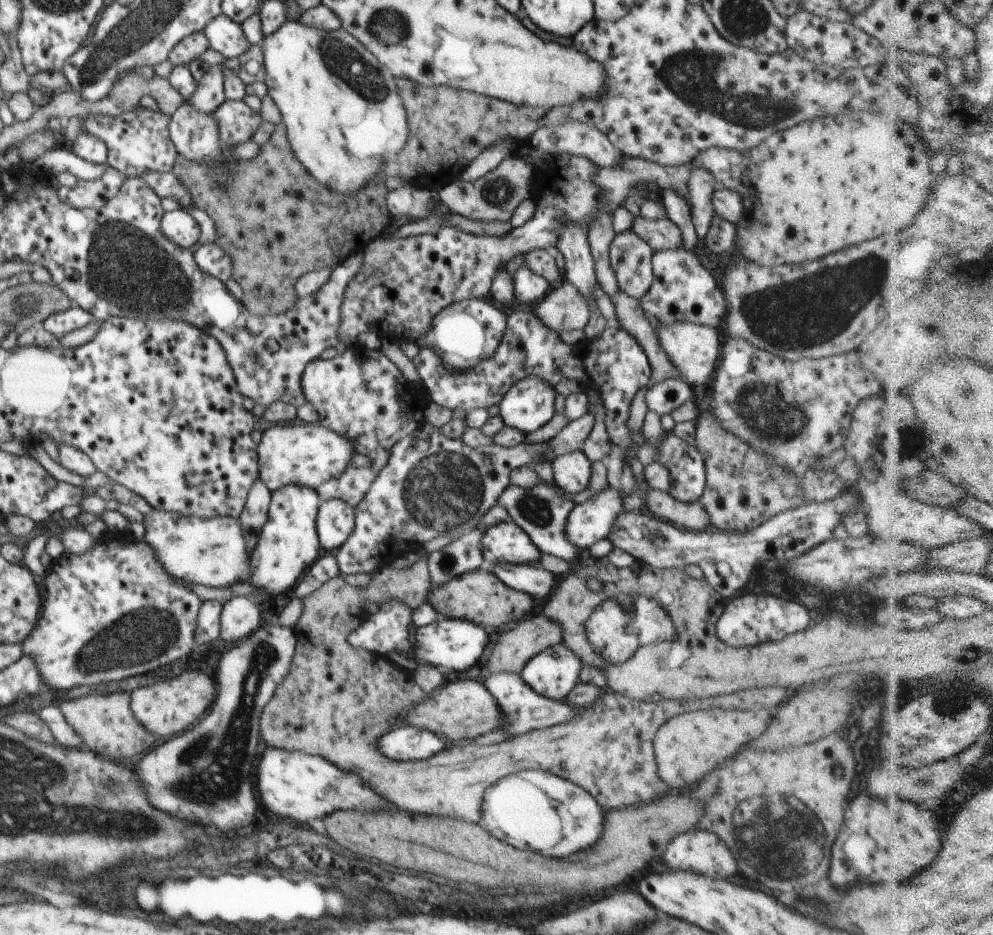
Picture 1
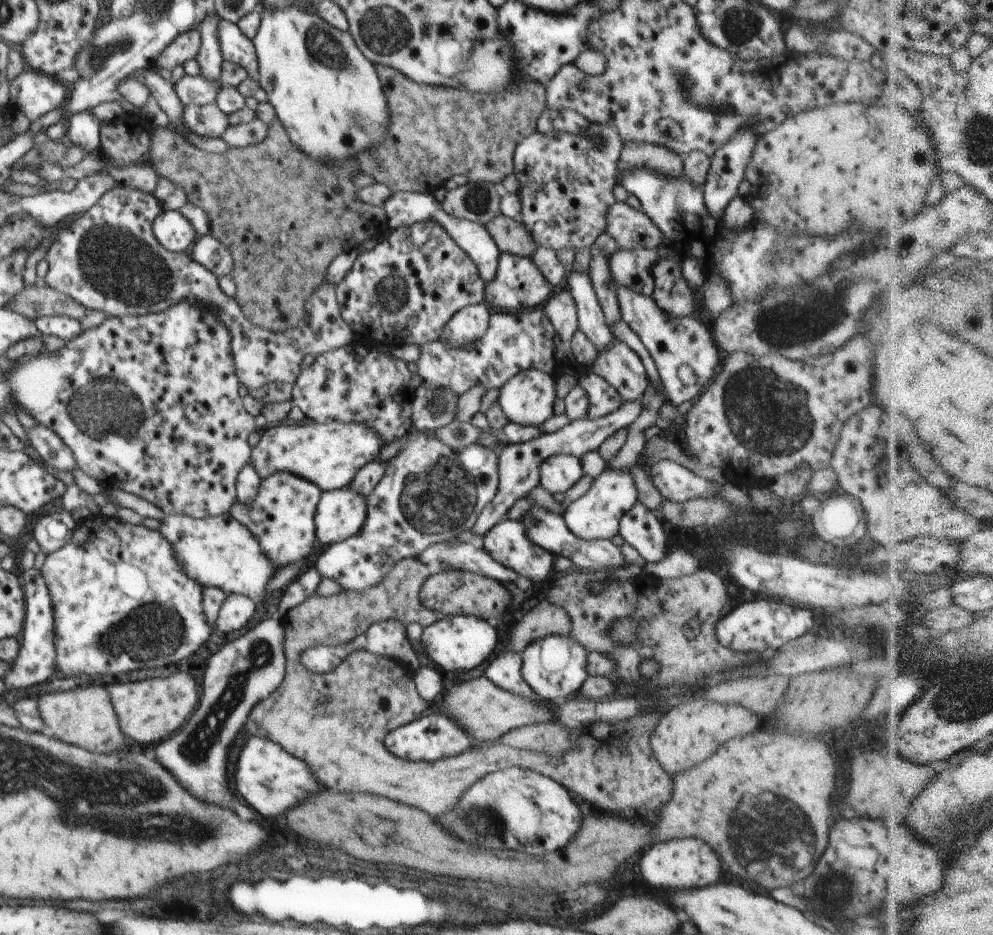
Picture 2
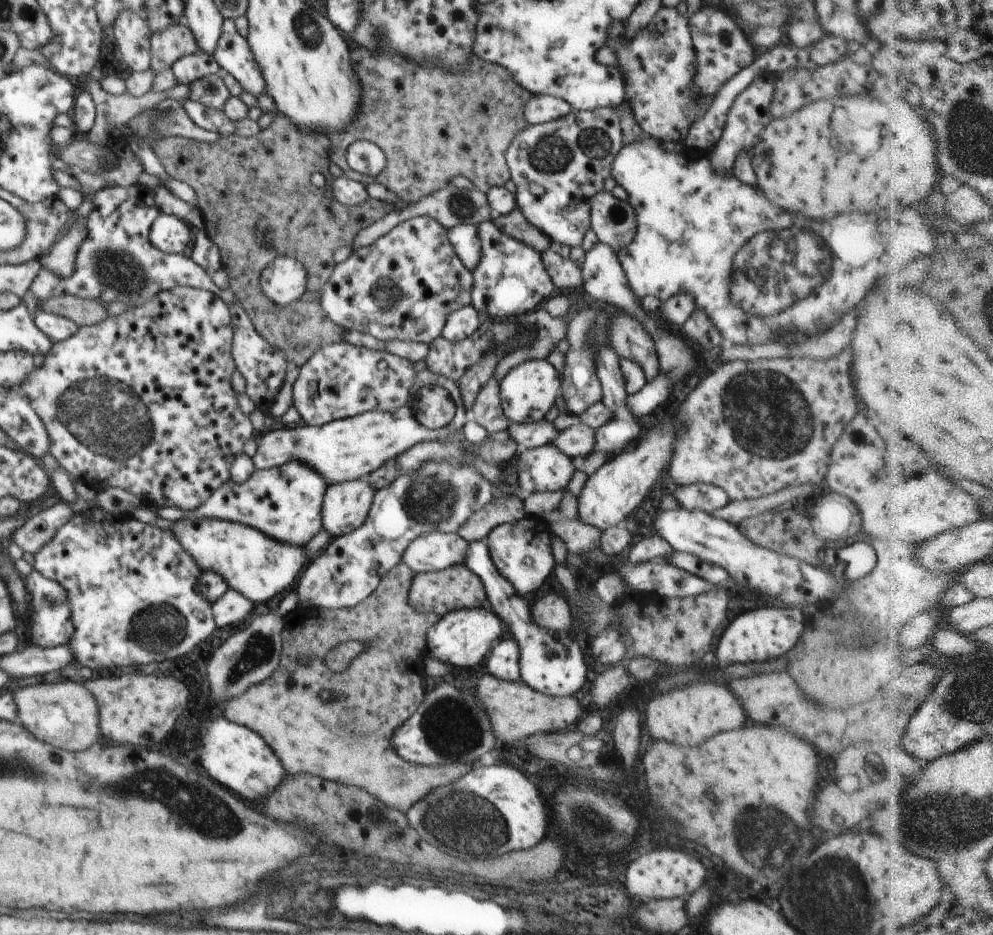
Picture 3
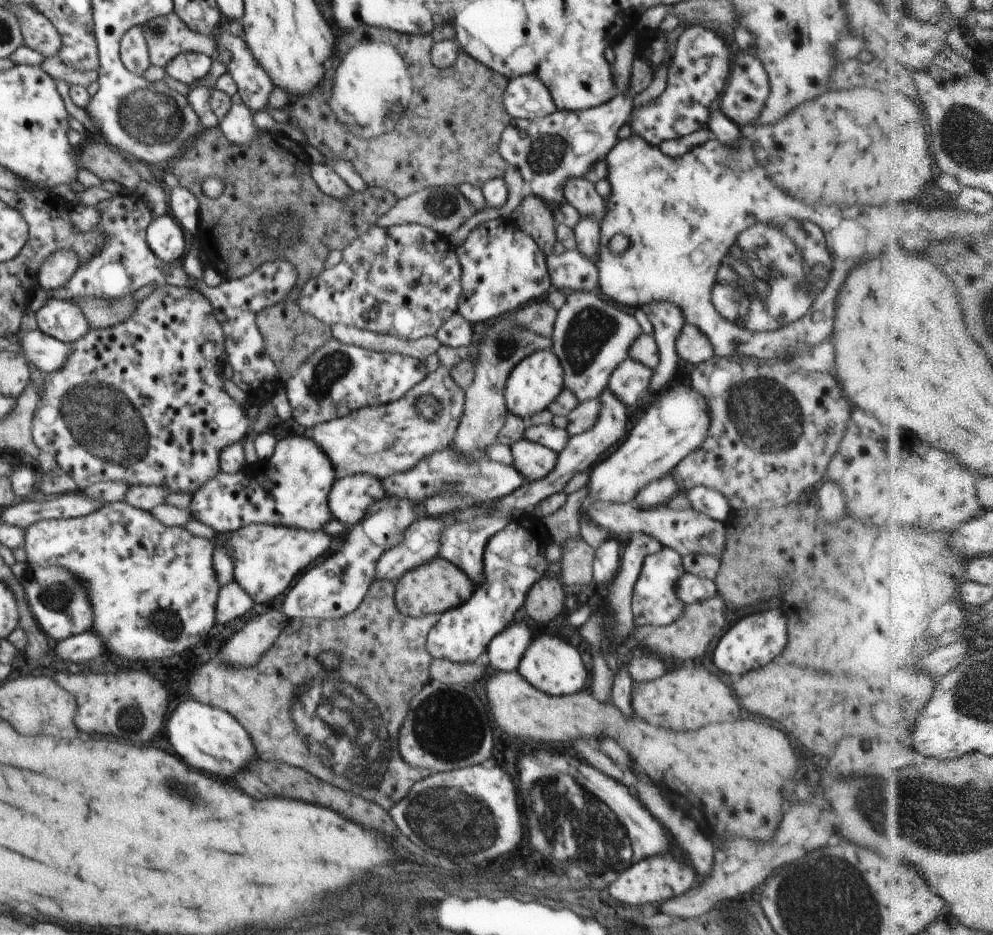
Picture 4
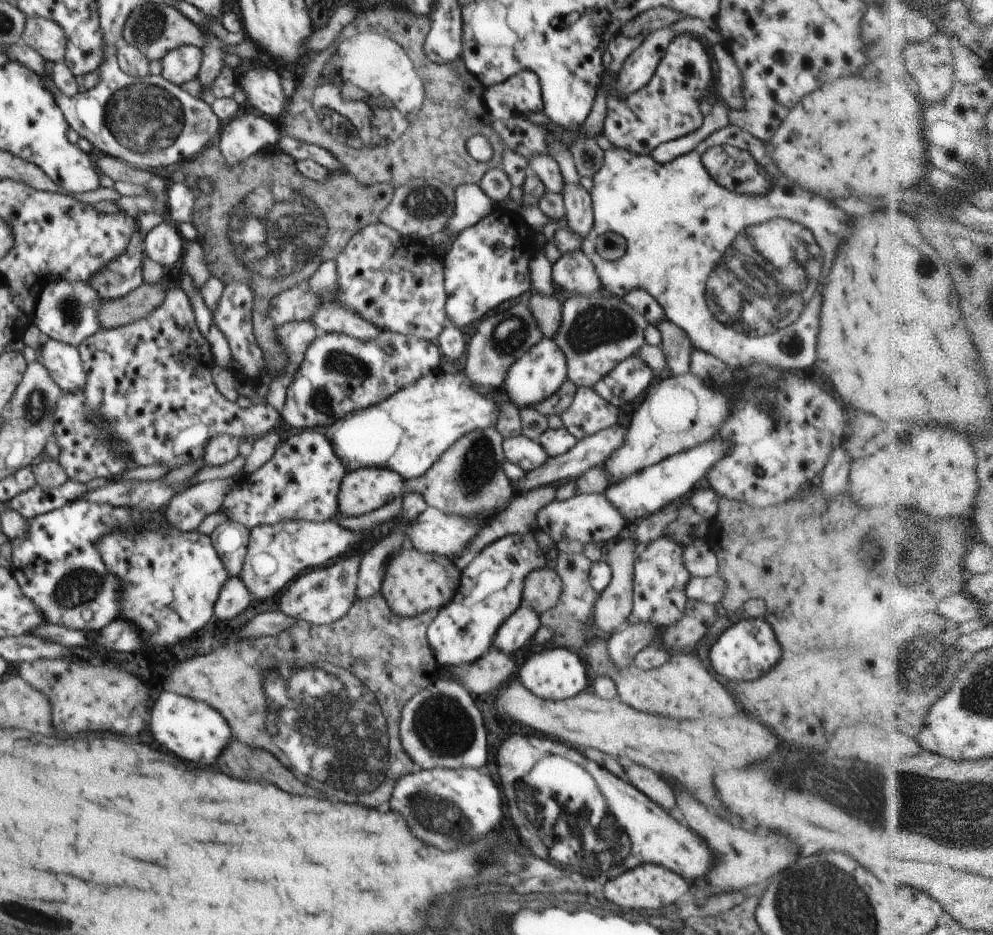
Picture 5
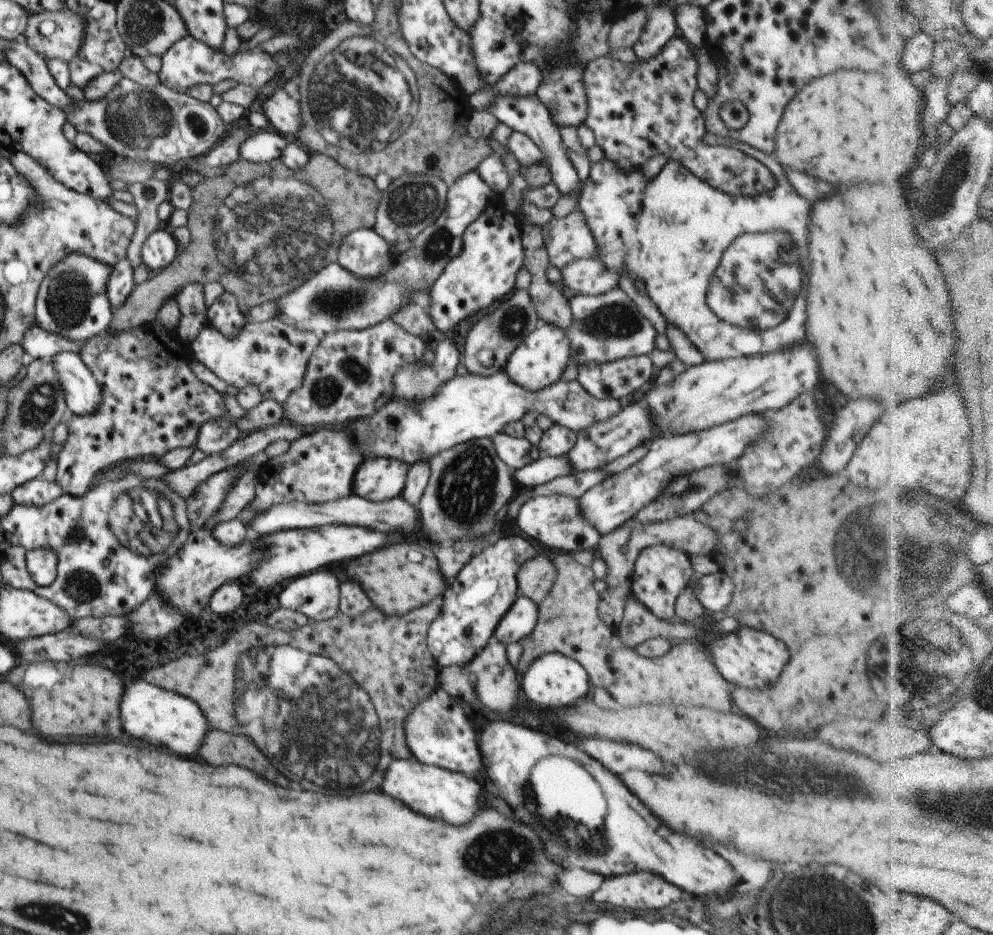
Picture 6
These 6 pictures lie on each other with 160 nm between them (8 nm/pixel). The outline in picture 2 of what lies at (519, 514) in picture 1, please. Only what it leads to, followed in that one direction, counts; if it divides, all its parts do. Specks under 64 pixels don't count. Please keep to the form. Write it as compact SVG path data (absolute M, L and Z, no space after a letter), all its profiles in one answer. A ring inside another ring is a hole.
M533 504L528 507L528 510L523 514L523 525L528 538L538 546L546 549L554 556L566 557L571 560L578 570L595 571L610 569L612 567L619 568L627 566L631 562L621 554L621 549L617 547L611 539L596 539L593 541L585 541L578 538L567 527L564 517L560 513L549 511L546 507L538 504Z

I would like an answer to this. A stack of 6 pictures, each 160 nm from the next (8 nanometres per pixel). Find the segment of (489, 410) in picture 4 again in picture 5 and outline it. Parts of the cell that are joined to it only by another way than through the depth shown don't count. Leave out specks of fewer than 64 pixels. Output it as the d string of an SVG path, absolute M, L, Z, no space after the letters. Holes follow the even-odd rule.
M524 302L510 306L498 314L484 317L477 327L467 345L465 375L476 385L500 391L508 369L544 336ZM495 426L476 429L462 435L432 465L430 470L413 479L406 479L402 492L390 503L378 510L372 510L362 516L349 516L335 520L344 529L355 532L370 532L378 524L386 523L401 513L402 502L409 494L418 493L427 502L428 507L439 508L443 513L464 515L467 518L495 515L506 507L516 495L516 490L503 469L503 436Z

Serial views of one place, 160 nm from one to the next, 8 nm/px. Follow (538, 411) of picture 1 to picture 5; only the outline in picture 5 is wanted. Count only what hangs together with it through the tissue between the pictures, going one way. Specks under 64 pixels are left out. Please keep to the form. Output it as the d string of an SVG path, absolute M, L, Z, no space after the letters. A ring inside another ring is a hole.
M543 337L508 369L501 390L520 409L552 396L567 379L567 362L562 349L553 338Z

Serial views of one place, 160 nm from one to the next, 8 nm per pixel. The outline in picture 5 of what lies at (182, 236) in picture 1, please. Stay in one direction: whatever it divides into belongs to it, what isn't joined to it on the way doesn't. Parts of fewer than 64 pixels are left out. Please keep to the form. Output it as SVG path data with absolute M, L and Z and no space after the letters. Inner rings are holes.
M162 221L152 228L143 241L146 256L158 262L167 271L183 256L185 240L179 229L168 222Z

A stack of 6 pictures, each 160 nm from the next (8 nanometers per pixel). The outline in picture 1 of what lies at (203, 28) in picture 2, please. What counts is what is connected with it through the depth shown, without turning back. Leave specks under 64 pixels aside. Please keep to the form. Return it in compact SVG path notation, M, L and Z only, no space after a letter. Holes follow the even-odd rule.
M218 65L210 66L203 78L197 82L196 90L187 98L196 111L213 113L227 98L223 87L223 68Z

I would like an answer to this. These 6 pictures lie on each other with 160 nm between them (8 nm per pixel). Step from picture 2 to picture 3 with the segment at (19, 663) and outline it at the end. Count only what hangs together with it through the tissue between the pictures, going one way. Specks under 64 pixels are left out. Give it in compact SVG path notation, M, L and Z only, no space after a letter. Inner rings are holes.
M34 569L27 576L22 576L28 594L28 620L32 645L49 649L58 645L66 645L74 632L71 621L67 594L61 584L46 578Z

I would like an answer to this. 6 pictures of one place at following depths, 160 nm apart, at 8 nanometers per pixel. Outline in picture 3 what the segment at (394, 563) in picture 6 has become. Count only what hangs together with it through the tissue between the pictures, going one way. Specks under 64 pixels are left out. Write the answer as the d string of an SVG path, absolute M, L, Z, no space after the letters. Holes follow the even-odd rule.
M464 564L441 571L417 573L409 590L409 603L418 611L433 612L440 618L458 609L488 608L482 580Z

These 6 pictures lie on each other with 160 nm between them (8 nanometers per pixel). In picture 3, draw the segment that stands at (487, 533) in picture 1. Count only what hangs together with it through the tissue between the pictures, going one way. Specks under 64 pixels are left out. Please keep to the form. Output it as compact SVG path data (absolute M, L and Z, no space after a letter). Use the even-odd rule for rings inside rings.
M526 516L513 523L496 526L487 536L489 553L498 572L509 580L515 591L524 597L526 592L538 590L555 568L555 558L551 545L552 532L540 520Z

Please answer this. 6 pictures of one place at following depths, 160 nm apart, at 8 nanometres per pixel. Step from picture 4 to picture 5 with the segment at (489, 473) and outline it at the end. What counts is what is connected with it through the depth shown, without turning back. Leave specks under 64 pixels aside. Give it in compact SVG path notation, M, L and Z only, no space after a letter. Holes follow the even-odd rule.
M619 424L591 434L587 433L586 436L577 441L568 452L555 457L549 456L548 460L540 466L540 468L526 471L518 482L512 484L516 492L520 493L548 485L577 480L579 476L582 476L587 470L602 466L603 462L611 455L611 452L614 452L614 449L617 449L623 444L625 434L626 429Z

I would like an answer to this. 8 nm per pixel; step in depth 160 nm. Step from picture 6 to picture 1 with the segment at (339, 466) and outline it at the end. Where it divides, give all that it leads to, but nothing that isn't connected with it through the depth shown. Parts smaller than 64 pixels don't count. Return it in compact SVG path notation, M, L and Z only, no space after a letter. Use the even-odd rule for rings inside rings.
M288 485L271 492L268 520L261 528L257 545L251 552L249 566L251 575L248 583L254 586L254 588L266 592L269 598L294 590L298 580L312 566L313 562L318 558L318 554L320 554L321 544L319 543L316 519L321 503L322 500L314 489L303 487L302 485Z

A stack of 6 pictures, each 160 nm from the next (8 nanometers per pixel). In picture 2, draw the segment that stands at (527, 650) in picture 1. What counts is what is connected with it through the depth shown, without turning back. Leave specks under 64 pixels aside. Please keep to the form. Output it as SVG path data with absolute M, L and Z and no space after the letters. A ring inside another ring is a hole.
M548 600L542 601L530 610L511 632L509 651L522 654L525 648L535 640L548 635L568 637L571 631L571 620L567 612Z

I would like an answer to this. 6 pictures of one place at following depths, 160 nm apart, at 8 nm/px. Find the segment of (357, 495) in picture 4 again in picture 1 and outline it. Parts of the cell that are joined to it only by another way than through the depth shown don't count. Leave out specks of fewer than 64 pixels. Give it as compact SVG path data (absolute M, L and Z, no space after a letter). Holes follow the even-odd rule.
M343 500L323 501L319 506L316 528L324 550L340 548L355 527L355 509Z

